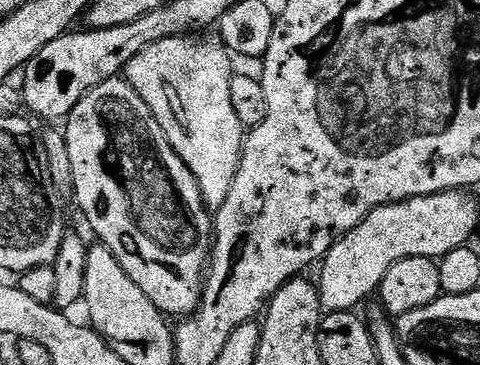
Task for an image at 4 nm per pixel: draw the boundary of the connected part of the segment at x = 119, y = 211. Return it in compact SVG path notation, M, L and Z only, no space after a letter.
M116 77L97 85L88 95L83 96L83 100L71 110L65 120L65 134L70 164L73 165L73 177L75 178L73 199L79 202L79 207L83 210L83 215L87 218L92 233L99 238L96 240L111 250L113 257L117 257L121 269L125 269L125 273L129 273L129 277L133 277L133 285L137 285L137 289L141 289L141 293L145 293L145 297L149 297L149 301L153 301L153 305L157 305L159 311L168 317L174 317L174 315L190 317L199 308L199 301L203 297L205 272L209 266L213 242L213 215L203 204L201 189L197 185L193 173L187 168L185 161L181 161L181 157L173 149L173 145L169 145L161 125L157 125L157 117L153 117L153 109L149 109L149 105L145 105L145 101L141 101L141 97L126 78Z

